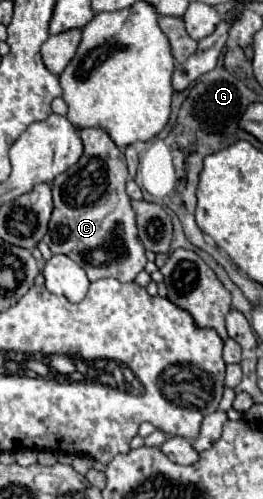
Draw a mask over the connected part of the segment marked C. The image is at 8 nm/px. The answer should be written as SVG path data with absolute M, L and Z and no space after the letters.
M85 128L79 132L79 138L83 140L83 156L73 168L65 170L51 182L53 214L51 214L45 242L53 254L65 254L73 262L77 262L87 272L91 282L101 278L133 282L135 276L145 268L147 258L145 258L145 248L137 236L137 224L135 224L135 212L131 208L131 198L125 192L125 182L129 178L125 154L99 128Z

